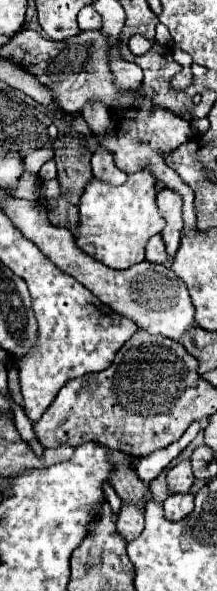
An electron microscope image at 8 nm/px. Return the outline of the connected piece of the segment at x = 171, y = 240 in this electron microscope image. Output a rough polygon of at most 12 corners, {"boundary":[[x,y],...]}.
{"boundary":[[170,188],[158,192],[158,208],[166,218],[162,238],[172,258],[180,246],[182,198]]}

